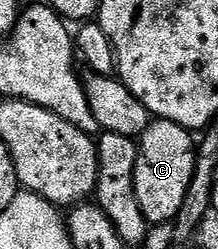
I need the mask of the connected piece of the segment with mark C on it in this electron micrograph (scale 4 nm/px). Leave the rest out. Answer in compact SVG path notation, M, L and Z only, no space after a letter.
M152 119L143 135L138 137L139 157L135 167L135 193L137 202L145 214L148 225L170 224L181 210L181 202L185 202L185 194L189 190L189 182L195 173L196 141L191 141L192 133L188 129L177 126L168 120Z

